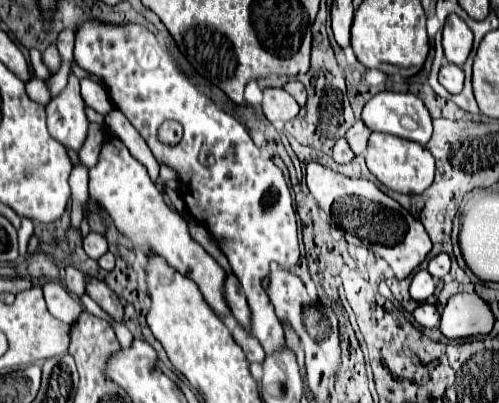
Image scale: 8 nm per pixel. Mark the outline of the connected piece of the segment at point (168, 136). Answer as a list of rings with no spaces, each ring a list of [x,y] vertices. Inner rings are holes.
[[[164,121],[158,129],[158,139],[166,145],[178,145],[182,139],[182,125],[178,121]]]

